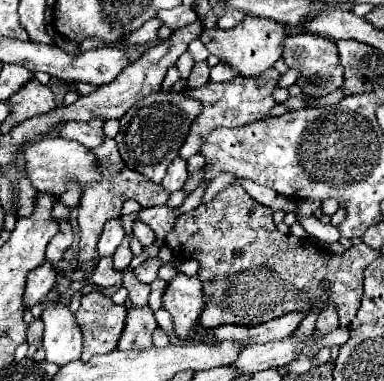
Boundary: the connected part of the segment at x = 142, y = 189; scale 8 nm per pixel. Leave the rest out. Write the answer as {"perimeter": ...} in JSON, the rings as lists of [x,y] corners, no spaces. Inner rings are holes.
{"perimeter":[[[105,138],[105,142],[101,146],[93,148],[93,154],[99,160],[99,168],[103,172],[103,180],[81,186],[83,188],[83,196],[81,196],[81,204],[79,204],[79,216],[77,216],[81,242],[79,242],[79,252],[77,252],[77,264],[95,260],[99,256],[99,254],[95,254],[95,246],[97,246],[99,234],[103,232],[103,226],[105,226],[107,220],[117,218],[121,214],[121,206],[123,206],[125,200],[133,198],[133,200],[137,200],[142,208],[151,208],[165,205],[169,198],[169,193],[167,190],[163,190],[161,184],[153,184],[149,178],[143,178],[143,174],[139,174],[135,170],[129,170],[123,164],[123,160],[121,160],[121,156],[117,152],[115,140],[107,140]]]}

